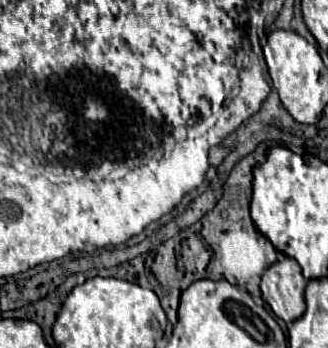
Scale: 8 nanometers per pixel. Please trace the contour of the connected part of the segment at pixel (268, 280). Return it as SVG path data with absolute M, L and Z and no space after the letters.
M280 258L262 276L262 297L272 306L272 312L284 322L298 320L306 310L304 288L308 280L294 258Z

